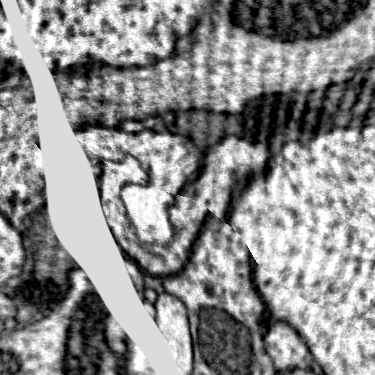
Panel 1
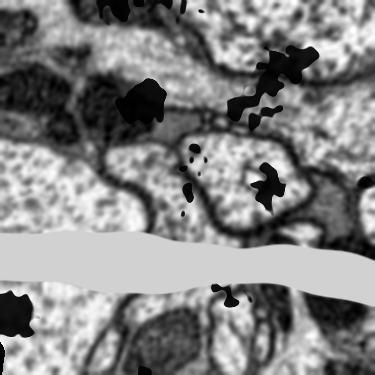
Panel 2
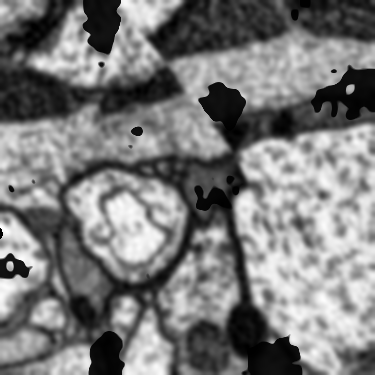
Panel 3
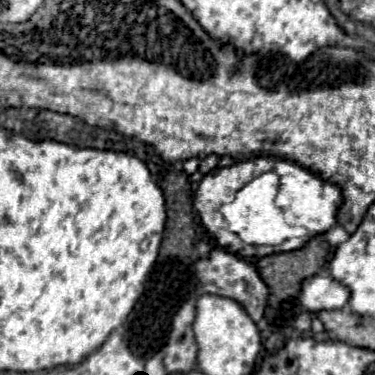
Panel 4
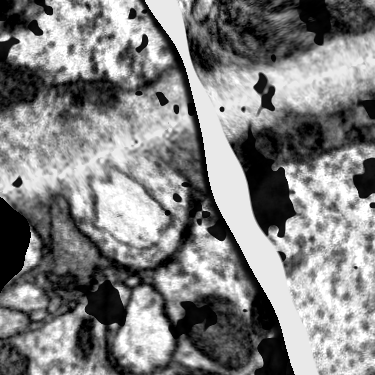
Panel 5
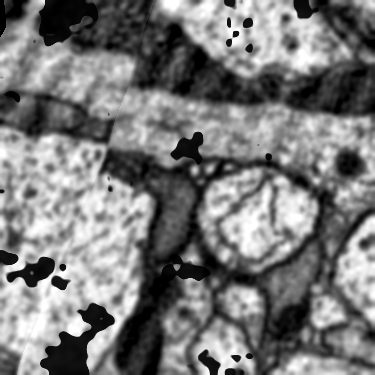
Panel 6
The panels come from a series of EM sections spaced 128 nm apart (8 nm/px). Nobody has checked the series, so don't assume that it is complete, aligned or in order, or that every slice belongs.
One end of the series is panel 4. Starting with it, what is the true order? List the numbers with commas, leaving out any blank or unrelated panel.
4, 6, 3, 5, 1, 2

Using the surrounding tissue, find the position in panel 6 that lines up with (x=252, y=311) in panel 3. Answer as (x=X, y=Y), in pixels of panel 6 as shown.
(x=127, y=321)

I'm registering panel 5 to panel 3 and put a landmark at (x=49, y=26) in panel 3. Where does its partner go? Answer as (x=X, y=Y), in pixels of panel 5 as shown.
(x=27, y=11)

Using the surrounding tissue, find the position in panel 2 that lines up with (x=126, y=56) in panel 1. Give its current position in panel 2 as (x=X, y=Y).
(x=234, y=63)

